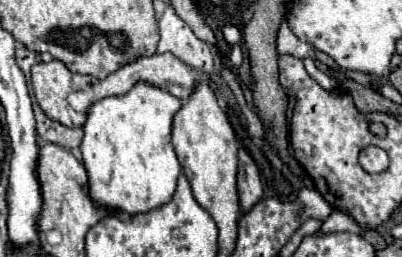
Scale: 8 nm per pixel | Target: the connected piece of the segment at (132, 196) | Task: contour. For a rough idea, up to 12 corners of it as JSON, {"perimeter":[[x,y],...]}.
{"perimeter":[[140,81],[88,109],[80,151],[96,207],[172,199],[182,103]]}

